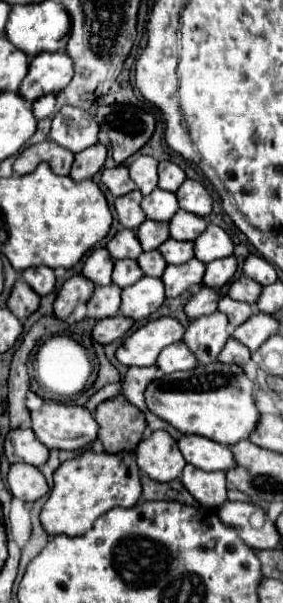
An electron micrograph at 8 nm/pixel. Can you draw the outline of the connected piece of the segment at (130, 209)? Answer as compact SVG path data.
M131 191L123 197L119 197L115 201L115 211L117 211L117 217L119 217L119 223L127 229L137 229L145 219L147 215L141 211L141 191Z

